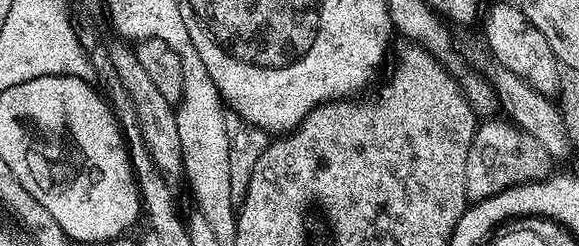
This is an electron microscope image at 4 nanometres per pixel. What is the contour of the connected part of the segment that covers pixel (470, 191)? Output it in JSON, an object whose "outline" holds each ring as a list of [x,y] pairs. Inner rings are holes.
{"outline":[[[507,118],[499,119],[488,120],[485,124],[483,121],[470,142],[470,154],[466,154],[466,194],[469,201],[485,200],[515,184],[528,184],[531,180],[543,179],[553,171],[554,158],[548,153],[546,146],[538,142],[538,138],[526,134],[526,130],[522,130]]]}

